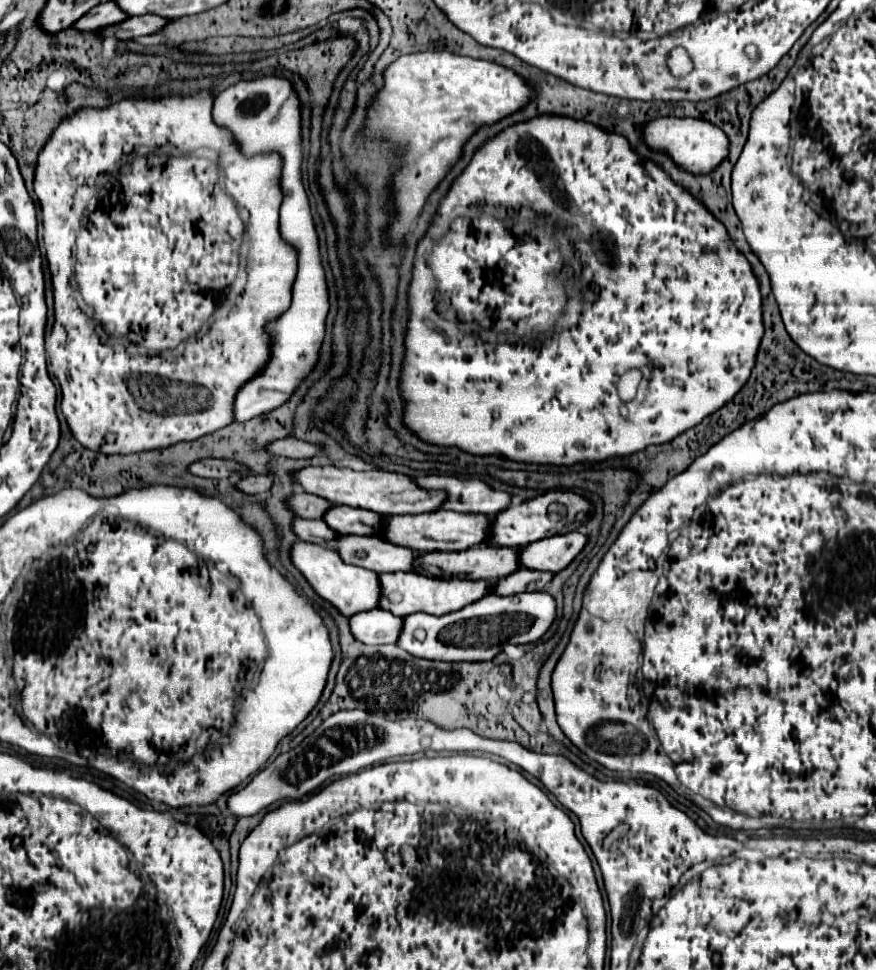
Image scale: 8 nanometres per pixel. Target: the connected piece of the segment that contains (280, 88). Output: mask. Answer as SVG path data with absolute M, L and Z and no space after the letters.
M267 75L251 81L239 81L229 89L221 91L215 99L213 119L219 125L225 125L233 131L235 139L241 143L247 155L255 155L261 151L279 151L283 157L283 205L281 205L281 237L291 243L299 253L299 273L293 285L293 301L287 313L283 313L275 323L269 325L273 333L273 353L271 361L263 375L251 379L235 399L235 419L249 421L253 417L265 415L269 411L279 409L289 401L289 397L297 391L301 381L315 369L325 337L325 319L329 313L329 289L325 281L325 271L319 253L319 237L315 231L315 221L309 207L309 197L305 193L301 181L301 101L297 97L299 107L275 107L275 101L289 97L297 91L289 79Z

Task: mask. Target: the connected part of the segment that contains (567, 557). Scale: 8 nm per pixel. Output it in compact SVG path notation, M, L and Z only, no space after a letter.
M583 533L555 535L523 547L519 559L521 565L527 569L559 573L585 549L585 545L587 545L587 535Z

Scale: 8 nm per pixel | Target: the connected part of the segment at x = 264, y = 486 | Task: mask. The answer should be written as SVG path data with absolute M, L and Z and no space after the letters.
M249 475L241 481L237 481L237 487L245 493L267 493L273 485L273 479L267 475Z

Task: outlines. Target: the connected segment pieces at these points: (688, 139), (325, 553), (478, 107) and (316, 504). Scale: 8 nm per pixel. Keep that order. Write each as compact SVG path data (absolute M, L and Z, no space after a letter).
M659 117L643 123L641 127L641 139L643 143L655 151L655 153L665 153L673 159L675 165L685 169L687 173L693 175L703 175L711 173L715 165L723 163L729 155L729 139L715 127L715 123L707 119L679 119L679 117Z
M297 541L291 549L291 557L295 567L305 575L305 579L311 583L311 587L329 603L333 603L343 615L355 615L367 609L377 609L379 599L381 599L381 583L379 583L379 573L367 571L363 567L347 565L343 559L339 559L339 553L335 549L315 545L315 543L305 543Z
M447 51L403 55L385 71L385 87L375 95L369 109L369 135L393 139L405 145L403 167L393 181L399 215L389 229L391 241L403 239L425 199L463 155L467 139L485 125L525 109L537 93L515 71L481 59Z
M305 491L293 493L289 503L291 503L293 511L297 513L297 517L303 517L303 519L323 519L323 515L333 507L331 501L327 501L319 495L305 493Z

